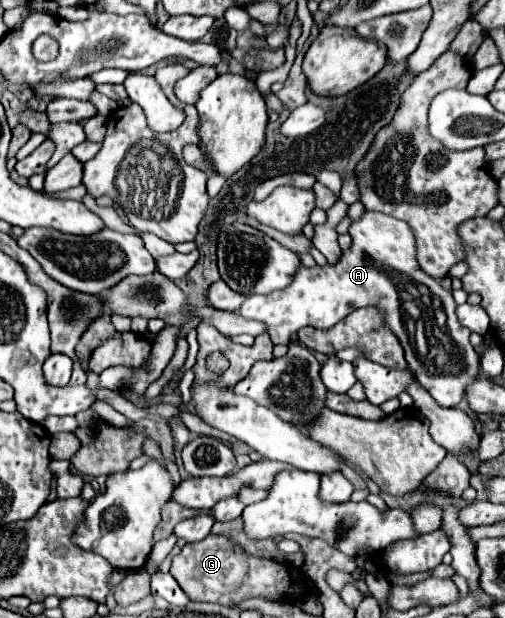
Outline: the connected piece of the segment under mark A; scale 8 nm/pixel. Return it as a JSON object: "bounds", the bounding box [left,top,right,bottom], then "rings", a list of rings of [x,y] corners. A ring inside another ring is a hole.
{"bounds":[238,212,480,408],"rings":[[[366,212],[362,220],[358,220],[358,222],[354,222],[354,224],[350,226],[350,236],[352,236],[352,246],[350,246],[348,250],[344,250],[342,258],[340,258],[340,260],[338,260],[336,264],[332,264],[332,266],[330,266],[330,264],[326,264],[326,266],[312,266],[312,268],[306,268],[306,266],[302,266],[302,264],[300,264],[300,266],[298,266],[298,270],[296,270],[296,274],[294,274],[294,280],[292,280],[292,284],[290,284],[290,286],[286,286],[284,290],[276,290],[276,292],[270,292],[270,294],[254,294],[254,296],[248,296],[248,298],[246,298],[246,302],[242,304],[242,308],[240,308],[238,312],[240,312],[240,314],[242,314],[244,318],[252,318],[252,320],[258,320],[258,322],[264,322],[264,324],[268,326],[268,334],[270,334],[270,338],[272,338],[272,342],[274,342],[274,344],[286,344],[286,338],[288,338],[290,334],[298,332],[298,330],[300,330],[300,328],[304,328],[304,326],[312,326],[312,328],[332,328],[332,326],[334,326],[336,322],[340,322],[342,318],[346,318],[346,316],[348,316],[350,312],[354,312],[354,310],[358,310],[358,308],[368,308],[368,306],[372,306],[372,308],[376,308],[376,310],[378,310],[378,312],[382,314],[382,318],[384,318],[384,324],[386,324],[386,326],[388,326],[388,328],[390,328],[390,330],[394,332],[394,336],[396,336],[396,338],[400,340],[400,344],[402,344],[402,348],[404,348],[404,356],[406,356],[406,362],[408,362],[408,368],[410,368],[410,370],[414,372],[416,380],[418,380],[418,382],[420,382],[420,384],[422,384],[422,386],[424,386],[424,388],[426,388],[426,390],[430,392],[430,396],[432,396],[432,398],[434,398],[434,400],[436,400],[436,402],[438,402],[440,406],[444,406],[444,408],[452,408],[452,406],[456,406],[456,404],[458,404],[458,402],[460,402],[460,400],[464,398],[464,388],[466,388],[466,384],[470,384],[470,382],[472,382],[472,380],[474,380],[474,378],[478,376],[478,368],[480,368],[480,360],[478,360],[478,354],[474,352],[474,348],[472,348],[472,344],[470,344],[470,330],[468,330],[468,328],[464,328],[464,326],[460,324],[458,316],[456,316],[456,302],[454,302],[454,298],[452,298],[452,292],[450,292],[450,290],[446,290],[446,288],[442,288],[442,286],[440,286],[440,280],[438,280],[438,278],[434,278],[434,276],[426,274],[426,272],[424,272],[424,270],[420,268],[420,264],[418,264],[418,258],[416,258],[416,236],[414,236],[412,228],[410,228],[410,226],[408,226],[406,222],[402,222],[402,220],[398,220],[398,218],[392,218],[392,216],[386,216],[386,214],[380,214],[380,212]],[[400,288],[406,288],[410,296],[406,296],[406,294],[400,294]],[[402,296],[406,296],[408,300],[414,300],[414,302],[412,302],[412,304],[414,304],[414,314],[408,314],[408,310],[412,310],[412,306],[410,306],[410,308],[408,308],[408,304],[406,304],[406,306],[402,306]]]}

